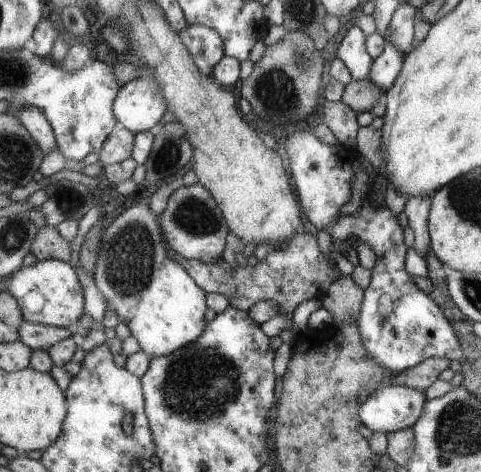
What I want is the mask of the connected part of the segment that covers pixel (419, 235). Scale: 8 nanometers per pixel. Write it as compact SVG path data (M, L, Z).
M430 196L409 198L403 210L408 218L407 226L414 234L414 251L420 258L426 258L427 254L431 252L427 231L430 203Z

